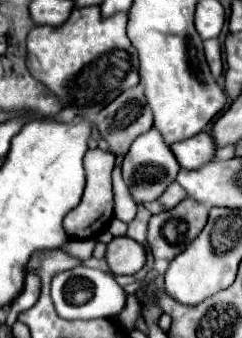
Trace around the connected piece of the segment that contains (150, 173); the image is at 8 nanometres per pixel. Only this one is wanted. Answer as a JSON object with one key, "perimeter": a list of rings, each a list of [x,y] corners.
{"perimeter":[[[151,127],[149,131],[141,133],[129,147],[125,159],[123,159],[123,179],[131,189],[131,195],[137,203],[145,203],[145,201],[153,201],[157,199],[177,177],[179,173],[179,163],[171,151],[171,147],[163,141],[161,133]]]}

